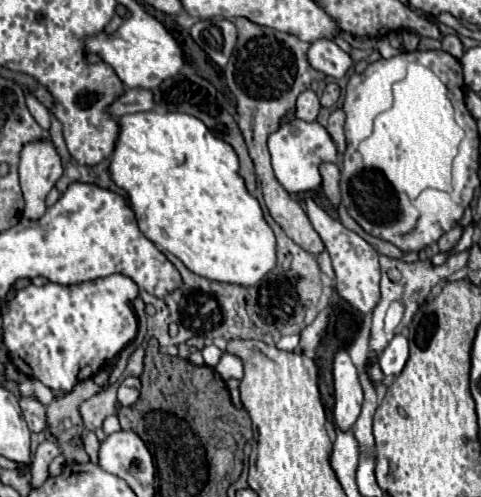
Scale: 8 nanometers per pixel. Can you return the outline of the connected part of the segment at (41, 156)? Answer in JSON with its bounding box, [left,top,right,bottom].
[20,138,64,218]

